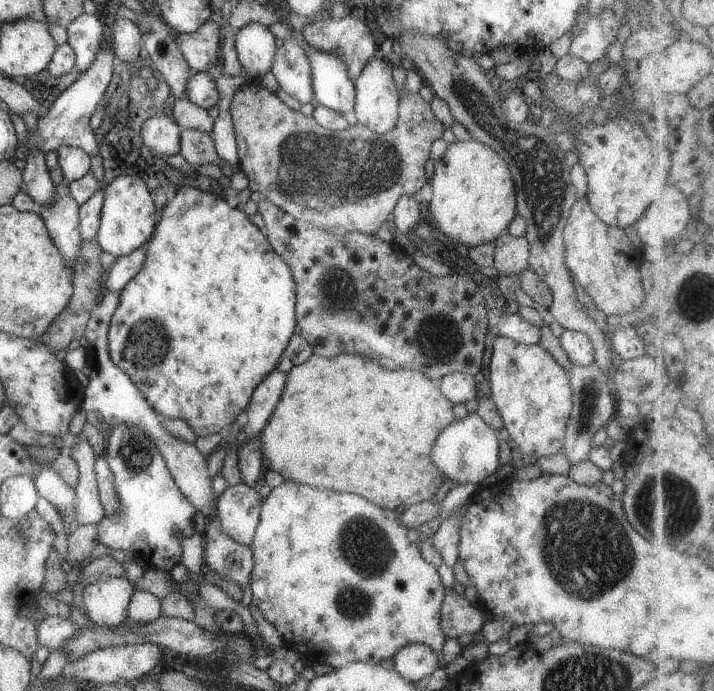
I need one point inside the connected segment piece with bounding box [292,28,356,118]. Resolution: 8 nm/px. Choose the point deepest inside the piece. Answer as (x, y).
(333, 88)

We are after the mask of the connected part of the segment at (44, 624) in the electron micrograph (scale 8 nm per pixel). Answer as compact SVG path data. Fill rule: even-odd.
M45 617L37 624L37 642L42 647L46 647L50 652L62 650L63 645L69 638L80 631L80 626L72 622L69 618L62 619L56 617Z

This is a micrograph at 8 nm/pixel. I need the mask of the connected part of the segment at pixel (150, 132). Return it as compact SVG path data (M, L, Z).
M167 111L142 123L140 136L144 146L160 157L180 153L181 127Z

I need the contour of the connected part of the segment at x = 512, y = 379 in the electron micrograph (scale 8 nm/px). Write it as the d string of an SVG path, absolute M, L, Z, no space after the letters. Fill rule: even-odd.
M497 336L492 342L490 363L491 398L510 439L524 455L550 457L563 451L564 438L572 414L572 386L567 372L542 346L524 345Z

